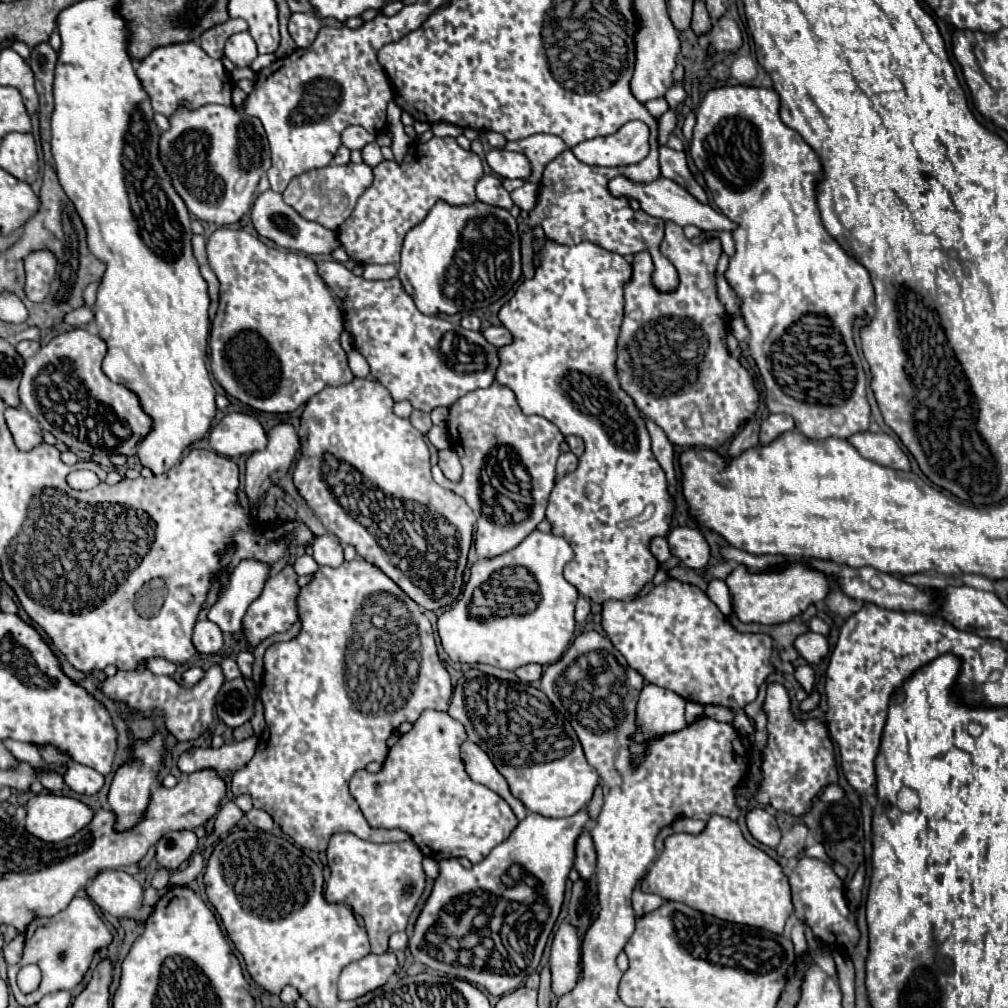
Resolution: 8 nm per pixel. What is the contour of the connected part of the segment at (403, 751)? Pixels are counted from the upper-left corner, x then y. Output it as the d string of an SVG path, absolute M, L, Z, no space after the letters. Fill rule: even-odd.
M426 710L414 728L388 750L378 774L358 770L352 776L350 794L366 820L378 828L402 828L428 858L464 856L472 864L482 862L494 846L510 836L516 816L504 798L470 780L460 758L464 740L466 730L458 720L446 712Z

